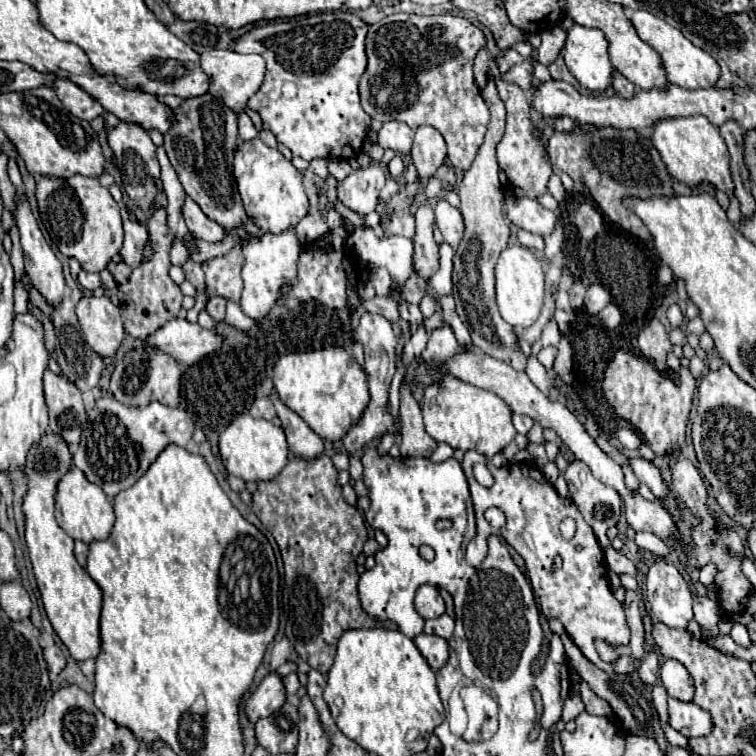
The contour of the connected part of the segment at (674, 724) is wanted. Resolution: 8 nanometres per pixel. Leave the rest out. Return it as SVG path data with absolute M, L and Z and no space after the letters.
M669 698L667 704L669 704L669 726L679 734L693 738L711 732L711 716L707 716L707 712L703 712L697 704L683 702L677 698Z

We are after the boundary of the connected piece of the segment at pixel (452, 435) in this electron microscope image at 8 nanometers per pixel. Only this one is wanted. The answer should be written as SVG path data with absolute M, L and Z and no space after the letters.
M451 376L443 378L439 384L433 384L431 388L425 388L421 410L423 410L425 430L433 440L445 442L451 448L459 448L463 452L477 450L489 460L495 454L503 452L503 448L509 442L513 442L517 434L511 424L511 408L507 408L507 404L499 400L499 396L495 396L489 390L463 384L461 380L455 380Z

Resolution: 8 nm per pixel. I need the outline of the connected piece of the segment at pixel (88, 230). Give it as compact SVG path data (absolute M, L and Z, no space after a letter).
M41 176L37 180L37 206L41 222L49 232L53 244L63 256L79 260L81 268L87 272L101 272L109 260L121 250L123 244L123 224L119 206L105 186L97 178L71 176L53 178Z

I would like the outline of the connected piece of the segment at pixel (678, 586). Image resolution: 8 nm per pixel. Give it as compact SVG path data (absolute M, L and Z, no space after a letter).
M655 562L647 574L647 600L653 616L669 628L687 628L693 618L691 588L673 564Z

